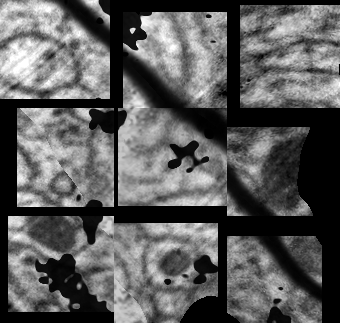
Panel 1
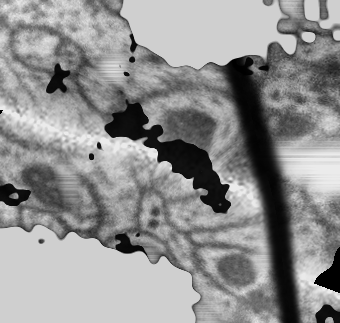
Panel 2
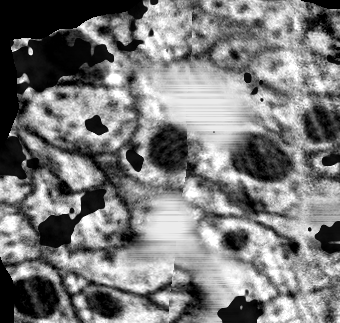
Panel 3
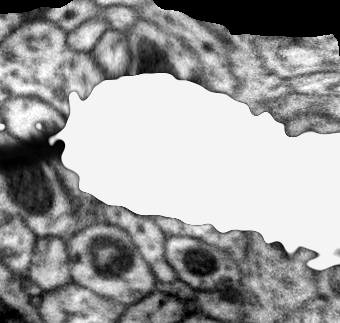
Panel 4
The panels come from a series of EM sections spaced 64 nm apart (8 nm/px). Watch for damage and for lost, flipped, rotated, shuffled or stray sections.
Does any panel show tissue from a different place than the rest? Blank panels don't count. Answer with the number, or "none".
none

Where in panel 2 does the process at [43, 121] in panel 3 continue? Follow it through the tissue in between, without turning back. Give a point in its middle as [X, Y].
[40, 49]

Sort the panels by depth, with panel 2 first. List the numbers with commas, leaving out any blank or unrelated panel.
2, 4, 1, 3

